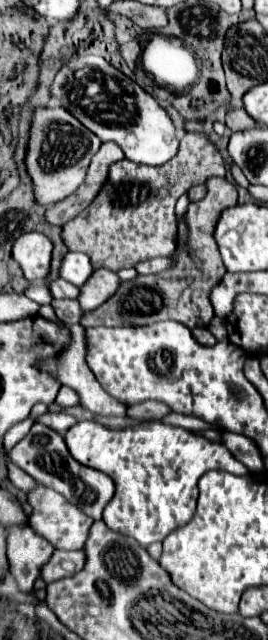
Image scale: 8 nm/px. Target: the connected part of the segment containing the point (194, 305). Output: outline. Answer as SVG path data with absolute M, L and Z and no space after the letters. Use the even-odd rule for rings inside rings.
M210 178L206 182L208 194L200 202L190 202L184 222L188 226L188 240L186 244L176 246L172 252L172 264L166 272L150 274L150 276L136 276L130 282L122 282L116 290L114 298L108 298L102 308L92 310L84 314L82 326L146 326L160 320L176 320L182 322L188 328L206 328L214 316L212 304L210 304L210 290L220 282L226 268L222 264L216 240L214 240L214 228L218 222L218 216L224 208L238 204L238 192L234 184L230 184L224 178ZM188 276L186 290L178 288L178 280Z

